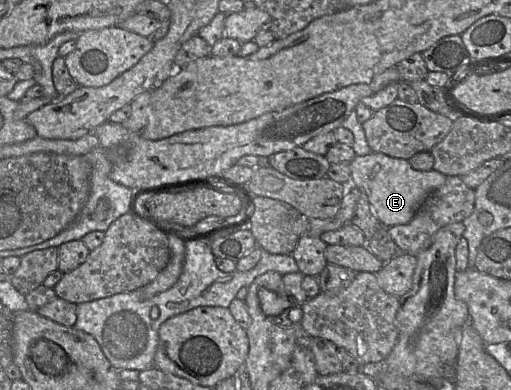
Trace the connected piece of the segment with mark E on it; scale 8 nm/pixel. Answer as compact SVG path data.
M378 152L356 155L350 162L350 167L351 183L366 195L376 217L387 227L410 222L424 200L441 187L447 178L433 169L415 170L407 159L394 158Z

